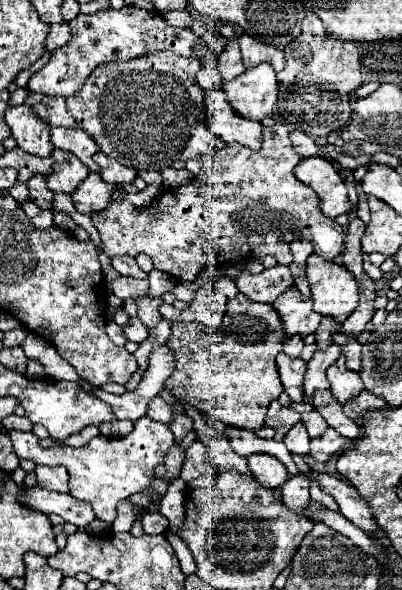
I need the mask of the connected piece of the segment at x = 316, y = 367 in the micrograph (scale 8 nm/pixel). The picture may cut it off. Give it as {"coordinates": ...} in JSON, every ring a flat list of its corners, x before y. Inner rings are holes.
{"coordinates":[[328,344,324,350,316,350,312,360,308,362,308,370,304,376,304,394,306,402,312,402,312,392,318,388,328,388,330,382,326,378,326,368,336,362,342,356,342,350,338,344]]}

